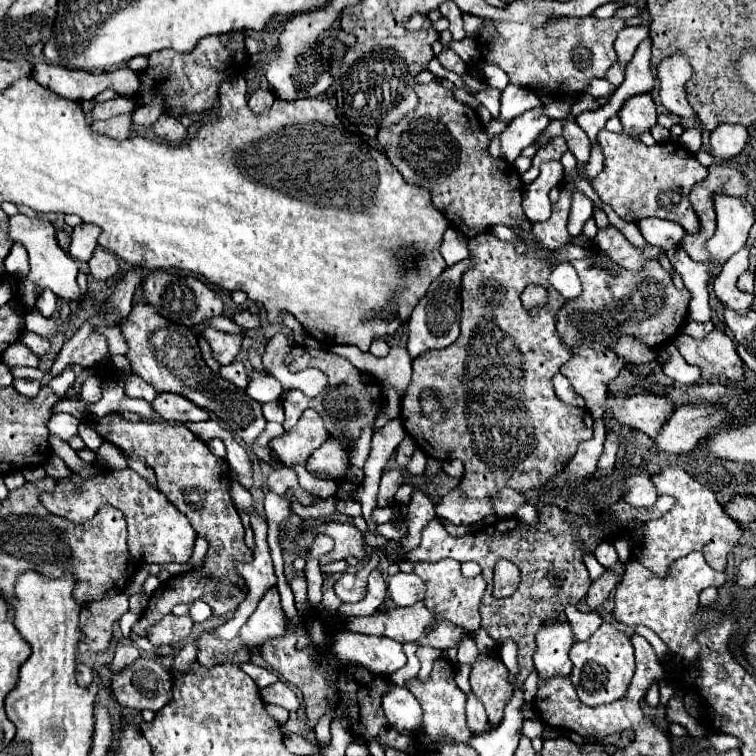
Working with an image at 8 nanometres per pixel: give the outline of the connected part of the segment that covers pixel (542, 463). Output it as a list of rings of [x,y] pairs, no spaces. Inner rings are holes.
[[[518,219],[520,231],[516,235],[527,246],[526,254],[518,254],[512,242],[504,242],[490,232],[484,232],[484,238],[468,242],[470,254],[474,258],[474,268],[464,274],[462,280],[462,322],[458,340],[442,350],[428,350],[412,360],[414,376],[408,388],[408,394],[402,398],[400,418],[406,432],[414,438],[416,446],[428,456],[440,462],[444,460],[462,460],[464,462],[464,492],[470,494],[470,500],[462,500],[456,492],[450,494],[450,502],[440,502],[436,506],[436,516],[446,518],[452,524],[476,524],[486,516],[494,514],[490,496],[500,488],[508,486],[516,492],[530,492],[542,486],[542,470],[546,485],[572,460],[576,448],[582,440],[592,438],[592,418],[586,408],[574,408],[560,402],[554,394],[552,376],[558,374],[560,366],[570,360],[570,348],[560,340],[556,332],[556,314],[568,302],[552,288],[548,276],[554,262],[554,252],[540,248],[533,238],[532,224]],[[528,284],[540,284],[548,290],[550,302],[540,308],[534,316],[522,308],[520,294]],[[424,388],[436,388],[440,400],[448,408],[446,420],[436,424],[422,416],[420,412],[420,392]]]

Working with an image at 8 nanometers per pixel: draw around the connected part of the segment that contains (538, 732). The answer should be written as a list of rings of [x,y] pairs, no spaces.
[[[525,720],[522,731],[530,739],[541,738],[544,731],[544,724],[540,720]]]

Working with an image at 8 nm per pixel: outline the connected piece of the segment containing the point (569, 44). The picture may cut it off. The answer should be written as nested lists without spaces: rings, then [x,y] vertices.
[[[594,16],[586,18],[558,18],[548,22],[542,28],[532,28],[528,22],[524,24],[510,24],[500,20],[484,20],[484,28],[480,32],[478,44],[482,58],[488,62],[498,64],[508,76],[512,84],[528,86],[528,88],[546,88],[546,92],[558,100],[566,96],[580,96],[584,94],[588,82],[592,78],[604,78],[608,68],[616,64],[616,52],[614,52],[614,40],[618,32],[624,28],[624,20],[620,18],[608,18],[598,20]]]

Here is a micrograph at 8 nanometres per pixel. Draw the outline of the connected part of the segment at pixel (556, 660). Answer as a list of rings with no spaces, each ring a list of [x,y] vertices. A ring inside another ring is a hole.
[[[548,622],[536,634],[534,668],[538,672],[538,682],[546,682],[552,676],[568,676],[572,662],[568,652],[572,648],[572,630],[568,622]]]

